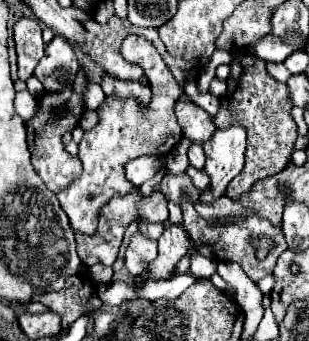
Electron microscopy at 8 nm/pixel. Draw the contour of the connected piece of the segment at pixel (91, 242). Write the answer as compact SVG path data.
M136 190L134 194L128 194L126 198L118 196L112 198L100 212L100 222L98 222L98 230L94 236L86 236L86 234L78 234L76 232L76 242L78 242L78 256L86 266L94 266L94 264L104 264L104 266L112 266L116 256L118 256L118 248L122 244L122 236L124 230L128 228L130 222L146 218L150 222L166 222L168 220L168 196L164 192L154 192L152 196L148 196L146 200L140 198L140 192Z

